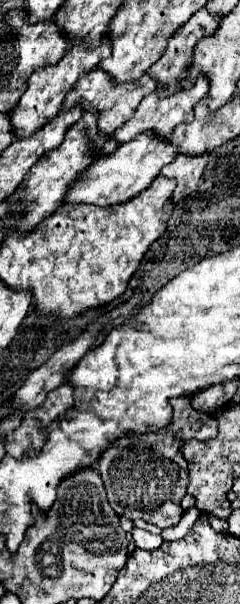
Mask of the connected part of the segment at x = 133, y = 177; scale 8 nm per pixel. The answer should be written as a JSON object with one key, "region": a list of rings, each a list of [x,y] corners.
{"region":[[[143,132],[129,144],[119,146],[111,154],[103,154],[97,158],[85,172],[81,172],[81,178],[75,180],[75,184],[69,186],[69,192],[65,194],[63,204],[93,204],[93,206],[115,206],[129,202],[129,198],[141,194],[161,172],[165,164],[171,164],[175,160],[175,148],[169,144],[169,140],[157,140],[155,134]]]}

